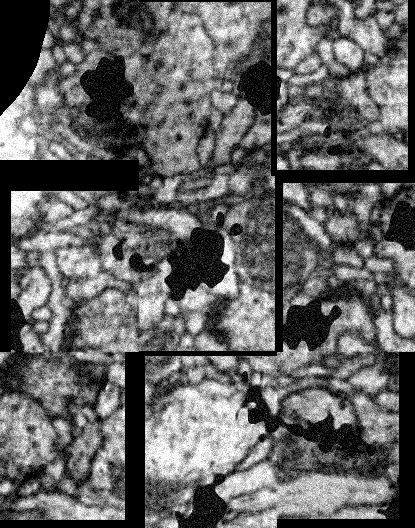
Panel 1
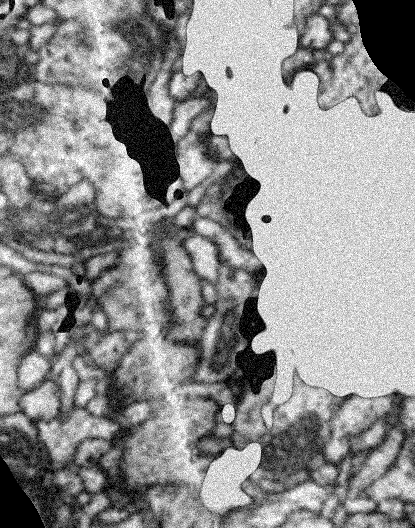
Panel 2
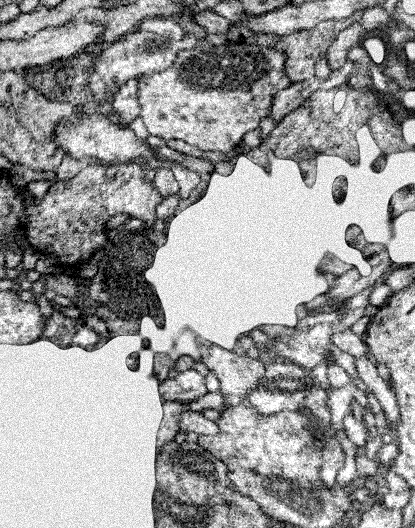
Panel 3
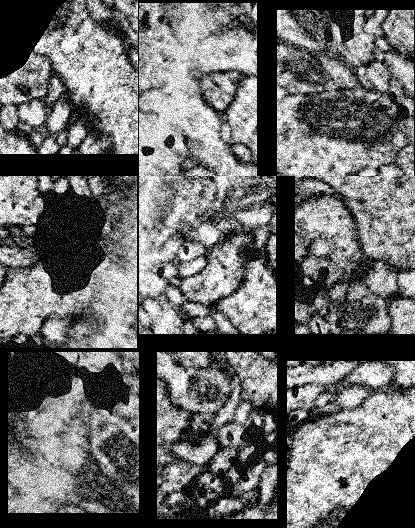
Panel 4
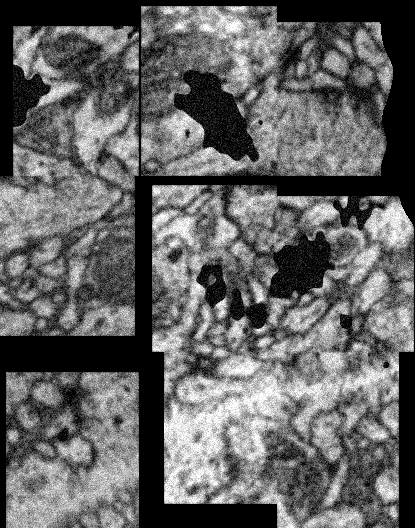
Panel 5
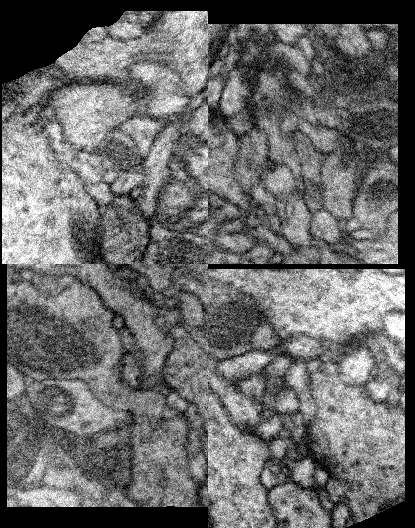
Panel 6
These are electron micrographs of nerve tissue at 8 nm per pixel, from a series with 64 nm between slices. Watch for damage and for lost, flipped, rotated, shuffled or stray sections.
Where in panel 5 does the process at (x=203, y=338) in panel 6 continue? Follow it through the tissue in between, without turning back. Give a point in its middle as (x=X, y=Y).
(x=124, y=207)

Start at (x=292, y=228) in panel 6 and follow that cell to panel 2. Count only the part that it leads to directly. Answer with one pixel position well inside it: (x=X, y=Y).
(x=191, y=108)

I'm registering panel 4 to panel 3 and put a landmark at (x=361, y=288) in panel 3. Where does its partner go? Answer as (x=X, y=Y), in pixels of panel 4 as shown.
(x=326, y=382)

